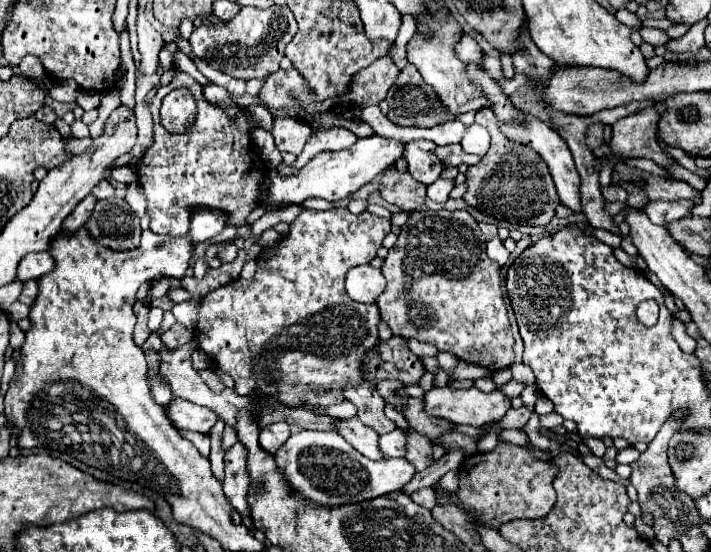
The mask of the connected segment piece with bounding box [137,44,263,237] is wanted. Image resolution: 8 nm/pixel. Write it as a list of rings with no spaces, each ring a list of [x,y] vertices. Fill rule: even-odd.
[[[165,44],[161,50],[161,64],[165,70],[175,70],[175,78],[169,86],[159,88],[149,102],[149,110],[155,122],[155,142],[143,156],[143,168],[139,168],[139,182],[147,196],[147,214],[151,216],[151,230],[159,234],[183,236],[190,228],[191,206],[207,204],[211,208],[223,210],[229,216],[229,226],[243,226],[245,218],[261,202],[263,170],[255,168],[255,152],[251,148],[251,130],[261,124],[247,110],[239,110],[235,118],[225,114],[219,106],[209,104],[203,98],[201,84],[197,84],[189,74],[173,66],[173,54],[179,48],[175,44]],[[173,88],[189,88],[197,102],[197,116],[185,134],[171,134],[159,122],[159,108],[165,94]]]

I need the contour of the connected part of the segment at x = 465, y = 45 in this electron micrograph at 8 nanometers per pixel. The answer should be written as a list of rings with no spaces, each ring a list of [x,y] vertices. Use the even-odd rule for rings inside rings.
[[[469,34],[463,36],[461,44],[455,46],[455,50],[457,50],[457,54],[459,54],[459,58],[461,58],[463,62],[471,62],[471,64],[475,64],[477,68],[483,68],[481,48],[479,48],[479,44],[477,44]]]

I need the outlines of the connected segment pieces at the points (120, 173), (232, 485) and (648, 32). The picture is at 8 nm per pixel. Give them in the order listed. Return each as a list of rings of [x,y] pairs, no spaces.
[[[115,166],[111,170],[111,176],[117,180],[117,182],[123,182],[123,184],[131,184],[137,180],[137,174],[131,166]]]
[[[237,442],[231,450],[225,452],[225,482],[223,492],[227,500],[239,514],[249,514],[247,510],[247,450]]]
[[[641,28],[639,34],[643,36],[643,40],[647,44],[653,44],[653,46],[659,46],[659,44],[667,44],[669,42],[667,34],[663,30],[657,30],[657,28]]]

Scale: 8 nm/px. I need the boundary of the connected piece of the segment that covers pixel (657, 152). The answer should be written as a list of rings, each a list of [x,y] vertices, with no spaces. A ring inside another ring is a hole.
[[[647,106],[635,114],[629,114],[615,122],[611,148],[621,158],[651,158],[659,166],[675,164],[657,142],[659,112],[655,106]]]

